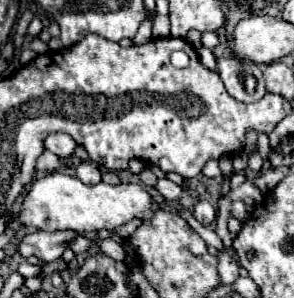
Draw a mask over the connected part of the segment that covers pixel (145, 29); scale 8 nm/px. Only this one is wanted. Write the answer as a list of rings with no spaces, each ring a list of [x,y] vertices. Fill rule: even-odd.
[[[144,20],[144,22],[140,24],[140,30],[138,30],[136,38],[134,38],[134,44],[144,44],[144,42],[148,42],[150,38],[152,38],[152,22],[150,22],[150,20]]]

